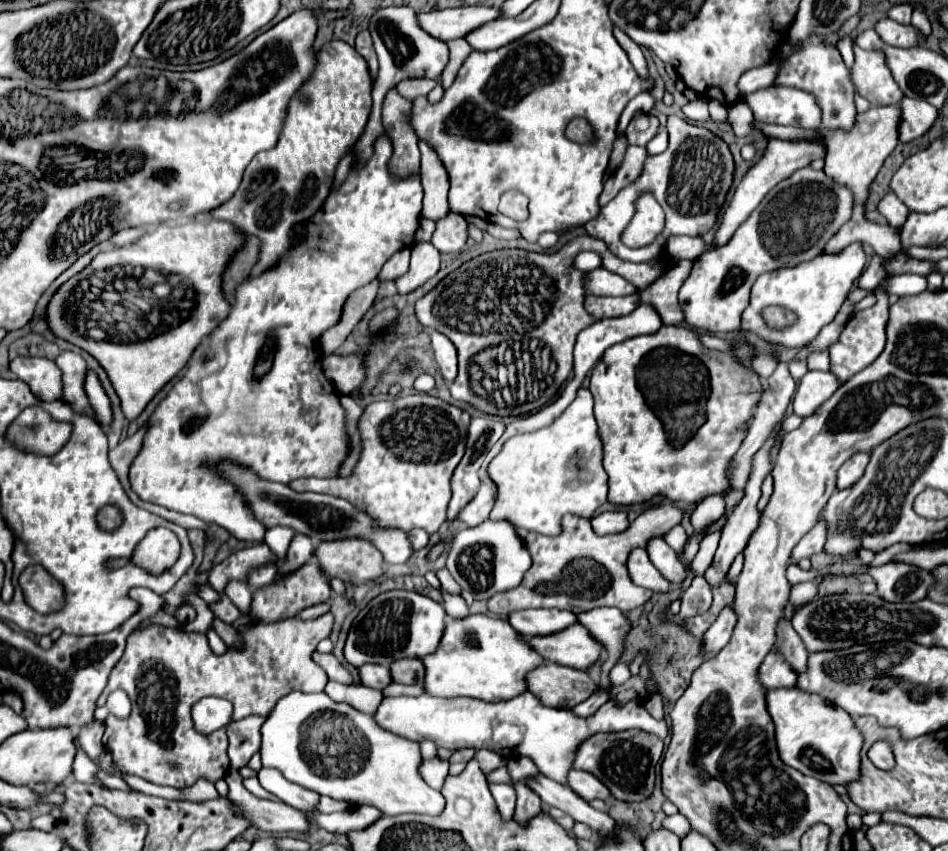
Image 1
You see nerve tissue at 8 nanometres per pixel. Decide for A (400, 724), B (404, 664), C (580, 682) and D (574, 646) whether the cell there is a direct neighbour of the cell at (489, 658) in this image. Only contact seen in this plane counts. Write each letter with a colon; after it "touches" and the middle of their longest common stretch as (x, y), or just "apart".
A: touches (473, 697)
B: touches (424, 670)
C: touches (528, 672)
D: touches (534, 649)

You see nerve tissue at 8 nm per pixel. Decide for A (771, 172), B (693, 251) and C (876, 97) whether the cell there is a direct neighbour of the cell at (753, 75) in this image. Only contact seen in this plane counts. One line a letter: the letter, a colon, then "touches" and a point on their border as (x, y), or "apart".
A: apart
B: apart
C: apart

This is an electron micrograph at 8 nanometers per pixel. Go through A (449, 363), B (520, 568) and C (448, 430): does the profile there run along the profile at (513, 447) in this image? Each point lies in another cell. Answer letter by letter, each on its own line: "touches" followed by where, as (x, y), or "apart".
A: apart
B: touches (504, 518)
C: apart

